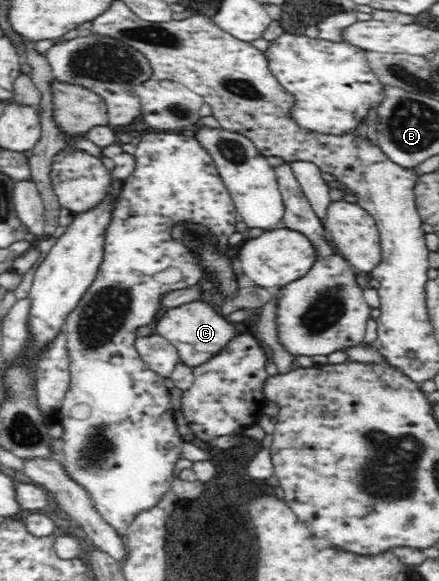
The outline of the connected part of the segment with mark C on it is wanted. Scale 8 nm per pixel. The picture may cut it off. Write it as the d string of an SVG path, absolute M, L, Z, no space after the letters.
M203 299L163 311L160 319L156 319L156 321L158 323L153 325L153 328L176 347L180 362L192 369L202 367L214 359L236 338L234 325L228 323L224 317L220 317L214 311L214 307L210 307Z

